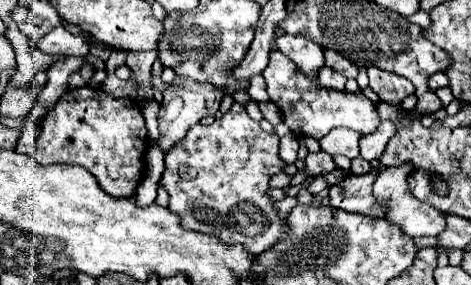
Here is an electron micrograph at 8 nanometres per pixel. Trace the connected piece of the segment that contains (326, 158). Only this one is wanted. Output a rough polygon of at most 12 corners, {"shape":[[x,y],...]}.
{"shape":[[308,153],[304,169],[296,171],[291,186],[334,169],[328,153]]}

